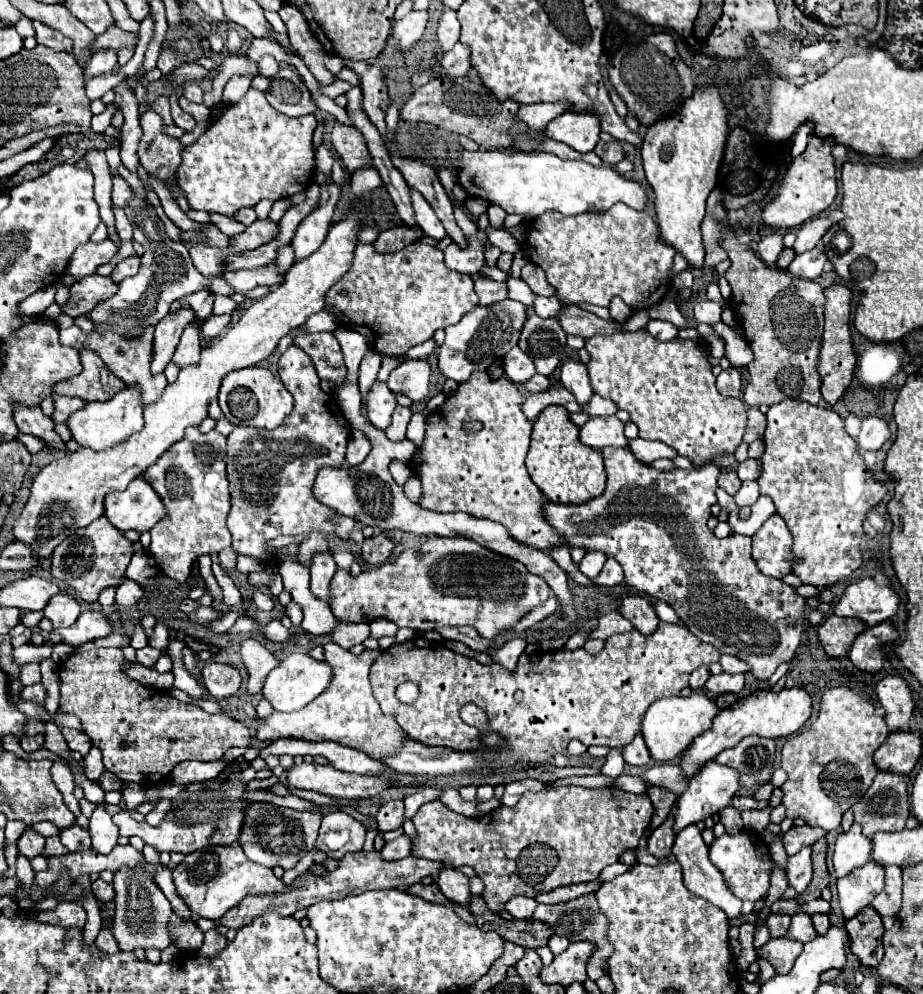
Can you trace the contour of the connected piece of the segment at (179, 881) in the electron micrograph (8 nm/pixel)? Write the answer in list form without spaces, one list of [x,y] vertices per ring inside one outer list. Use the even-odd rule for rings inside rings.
[[[240,845],[212,847],[188,853],[184,861],[174,867],[172,879],[178,897],[188,905],[192,913],[204,919],[220,919],[228,909],[236,907],[246,895],[280,893],[280,889],[286,889],[286,885],[282,885],[282,881],[276,879],[272,869],[250,861],[244,855],[243,849],[240,849]]]

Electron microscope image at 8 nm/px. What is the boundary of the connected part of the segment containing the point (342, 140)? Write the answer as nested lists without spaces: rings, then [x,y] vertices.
[[[336,123],[334,131],[332,131],[332,147],[336,149],[340,161],[348,167],[350,173],[368,165],[368,161],[370,161],[368,149],[364,145],[364,137],[360,131],[356,131],[356,127]]]

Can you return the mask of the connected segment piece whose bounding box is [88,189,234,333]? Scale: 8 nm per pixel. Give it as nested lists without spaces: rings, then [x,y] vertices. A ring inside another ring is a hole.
[[[132,189],[132,199],[126,203],[124,211],[128,221],[134,227],[134,241],[138,241],[146,249],[146,253],[142,255],[142,265],[138,275],[126,277],[120,283],[120,289],[116,295],[98,303],[88,313],[94,325],[116,327],[120,333],[142,333],[148,325],[156,325],[156,321],[160,321],[170,311],[170,305],[174,301],[190,293],[210,287],[214,295],[224,295],[224,297],[234,295],[232,287],[224,281],[224,277],[214,277],[208,281],[208,277],[204,277],[202,273],[196,273],[196,267],[190,261],[188,249],[182,243],[174,243],[166,235],[164,223],[156,215],[156,209],[150,205],[148,199],[138,195],[134,189]]]

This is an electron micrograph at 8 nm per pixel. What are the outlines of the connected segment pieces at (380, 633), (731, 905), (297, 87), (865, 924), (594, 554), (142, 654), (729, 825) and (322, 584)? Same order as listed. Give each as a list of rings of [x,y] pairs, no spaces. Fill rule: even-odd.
[[[376,619],[376,621],[370,623],[370,631],[372,631],[372,637],[380,639],[380,637],[386,637],[386,635],[394,637],[398,633],[398,627],[388,619]]]
[[[688,825],[688,827],[684,827],[684,829],[676,835],[672,853],[674,853],[676,861],[680,861],[682,873],[684,873],[684,885],[686,885],[692,893],[696,893],[696,895],[704,897],[706,901],[710,901],[712,905],[720,907],[730,919],[732,919],[732,917],[740,917],[742,901],[740,901],[738,897],[732,897],[730,889],[724,885],[722,873],[710,863],[710,859],[708,859],[708,847],[706,847],[706,843],[704,843],[704,839],[702,839],[702,835],[700,835],[700,829],[698,829],[696,825]]]
[[[282,67],[276,73],[276,77],[272,77],[272,79],[258,75],[252,81],[252,87],[260,89],[266,95],[268,103],[274,105],[274,109],[278,109],[280,113],[290,115],[290,117],[308,115],[318,109],[318,105],[314,103],[314,99],[308,93],[308,89],[304,87],[304,81],[290,67]]]
[[[864,907],[856,917],[846,921],[846,929],[850,933],[850,949],[862,961],[862,965],[876,967],[884,957],[882,935],[884,925],[874,907]]]
[[[586,551],[584,559],[580,561],[580,571],[582,571],[588,579],[594,579],[594,577],[602,571],[606,559],[608,559],[606,553],[600,553],[600,551]]]
[[[144,647],[144,649],[138,649],[136,651],[136,655],[138,655],[138,661],[144,665],[144,667],[154,667],[156,665],[156,661],[160,659],[160,651],[158,649],[152,649],[152,647]]]
[[[726,807],[726,809],[722,809],[722,811],[720,811],[720,821],[724,823],[726,833],[730,833],[730,835],[734,835],[734,833],[738,833],[738,831],[744,829],[740,811],[736,811],[734,807]]]
[[[320,551],[312,557],[312,563],[310,563],[310,573],[312,573],[312,583],[310,583],[310,589],[312,593],[326,601],[330,599],[330,579],[334,577],[336,573],[336,563],[332,559],[332,555],[328,551]]]

